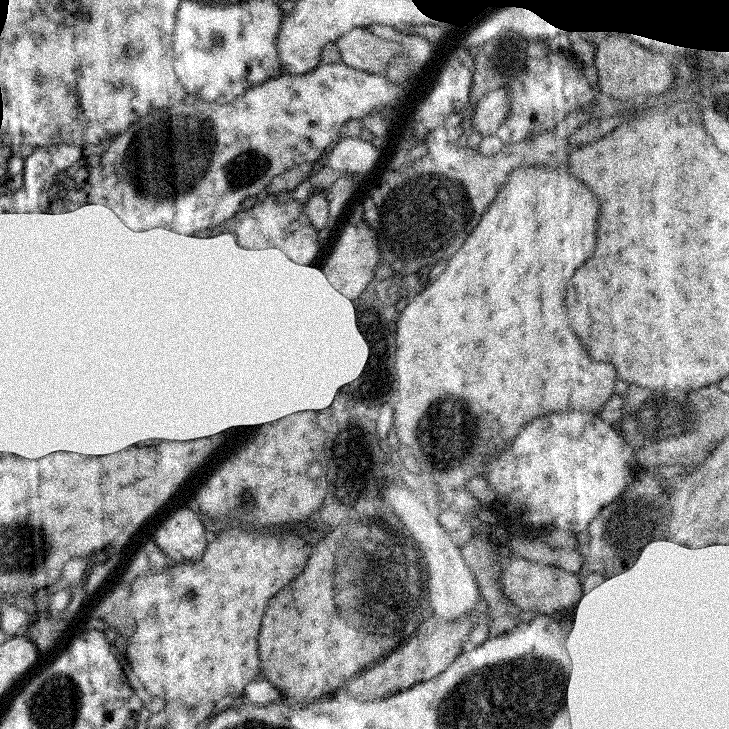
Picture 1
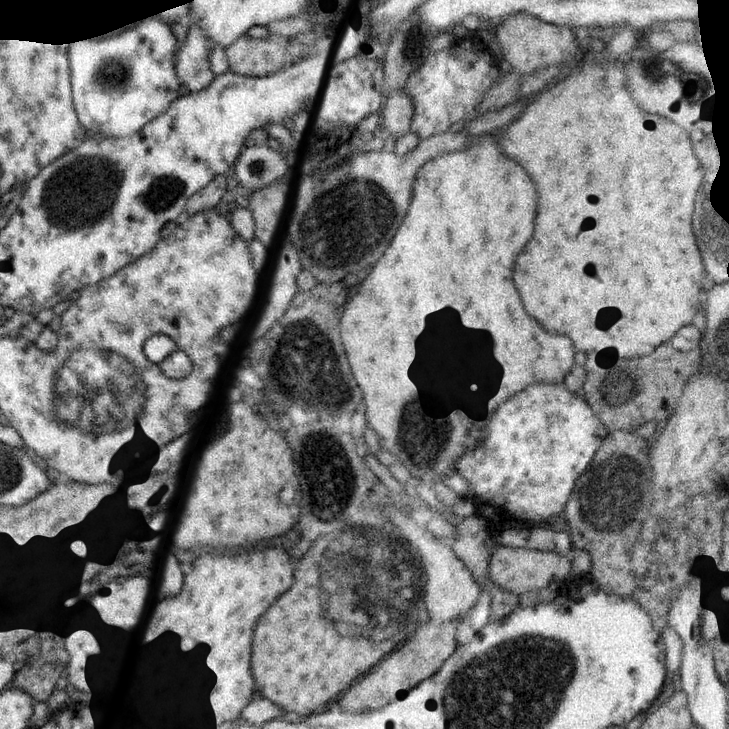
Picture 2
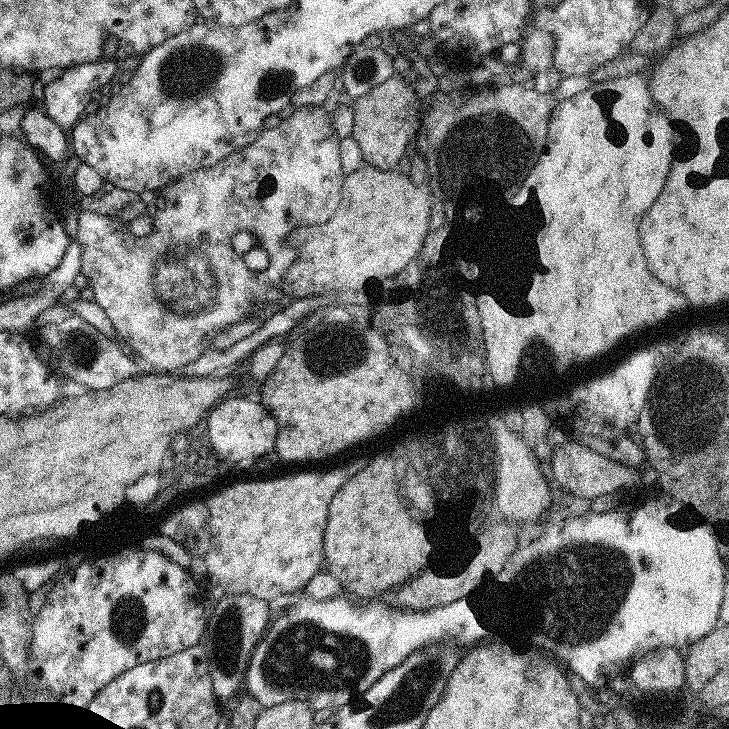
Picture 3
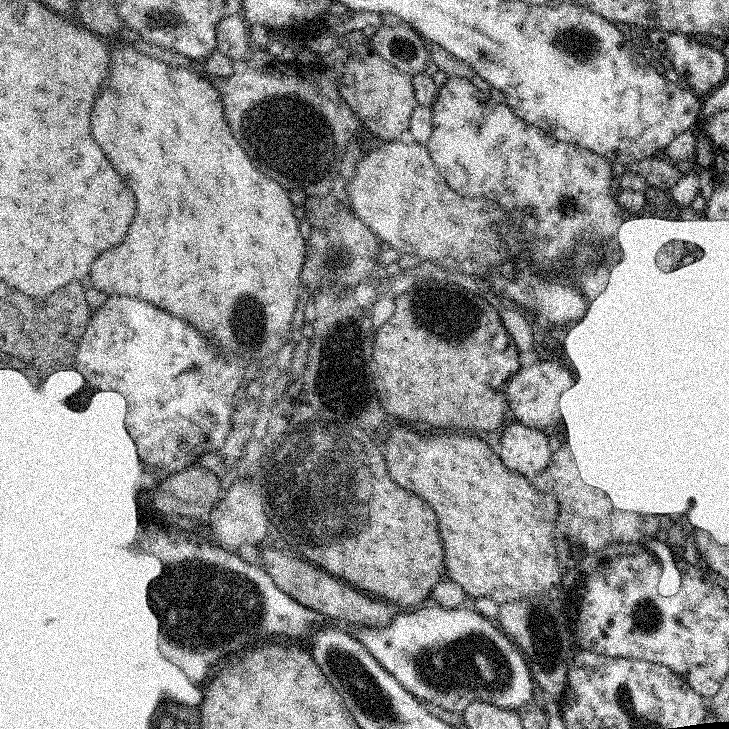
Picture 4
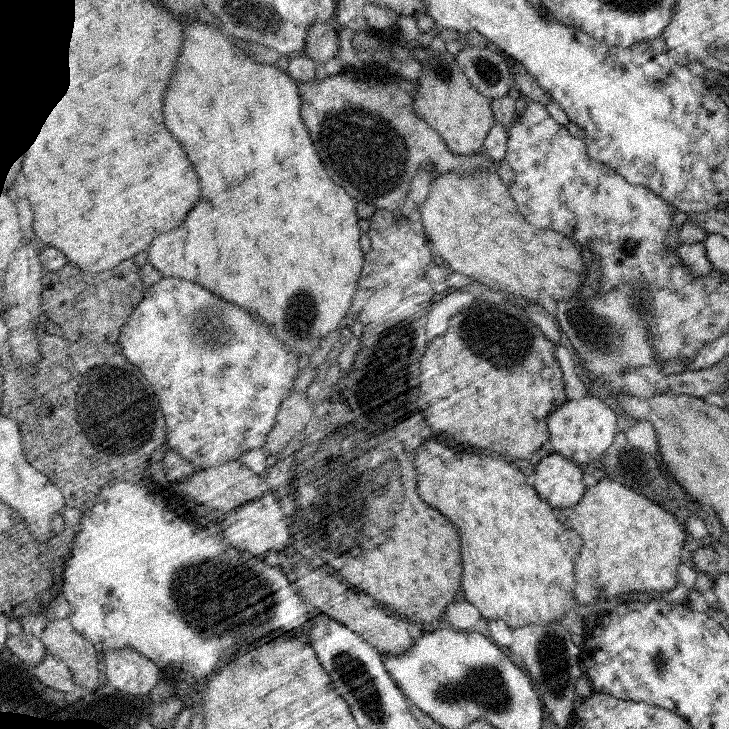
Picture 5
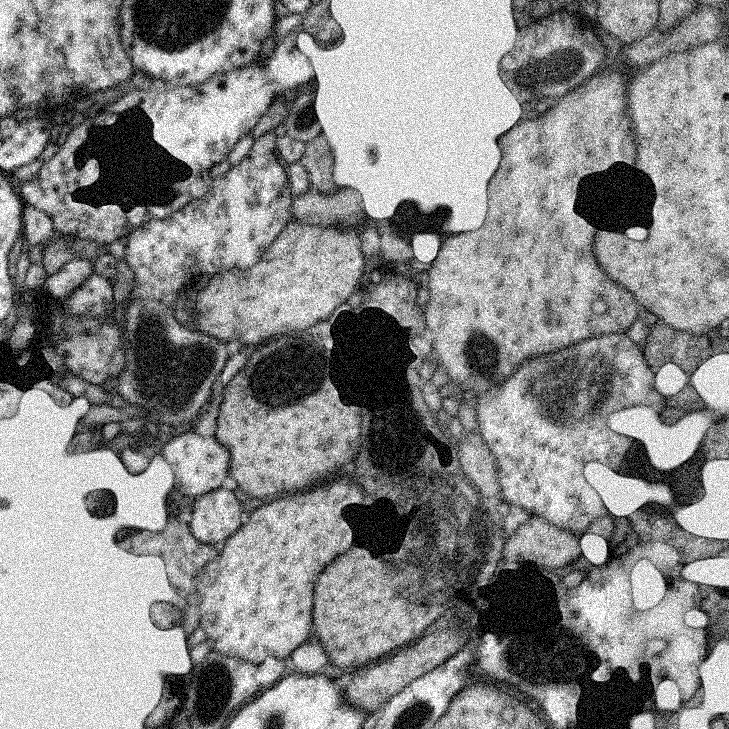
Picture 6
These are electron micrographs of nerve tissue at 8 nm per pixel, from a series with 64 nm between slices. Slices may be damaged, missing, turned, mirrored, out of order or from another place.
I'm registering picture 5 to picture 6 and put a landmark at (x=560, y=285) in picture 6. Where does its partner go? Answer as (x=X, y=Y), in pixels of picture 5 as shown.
(x=227, y=228)

